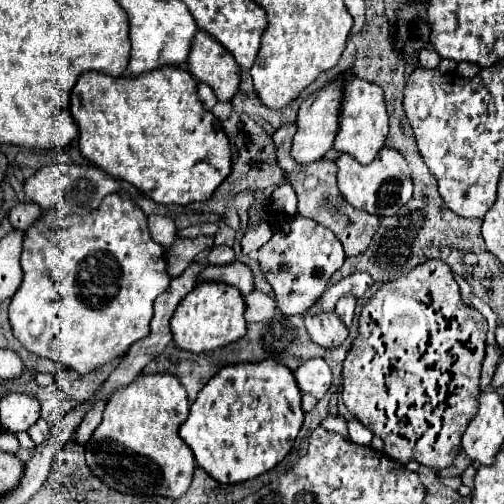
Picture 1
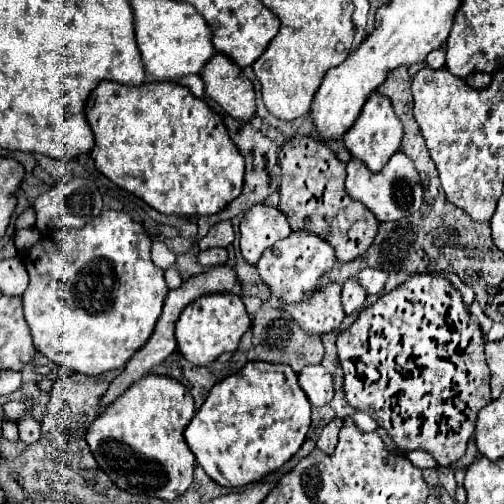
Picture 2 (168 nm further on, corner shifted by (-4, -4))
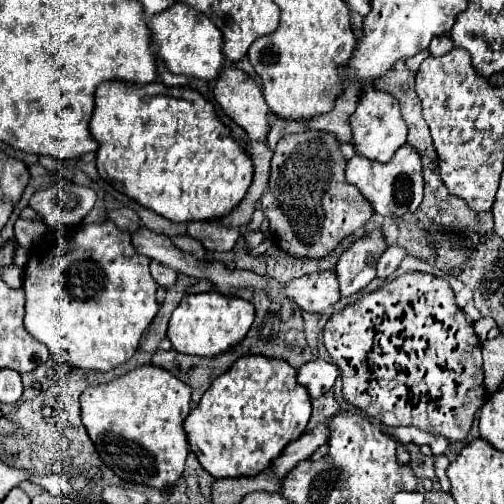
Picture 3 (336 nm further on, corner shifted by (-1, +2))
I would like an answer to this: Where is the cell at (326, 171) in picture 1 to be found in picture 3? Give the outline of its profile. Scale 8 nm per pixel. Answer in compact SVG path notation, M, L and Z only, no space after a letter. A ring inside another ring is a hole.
M308 130L302 134L288 134L278 142L270 162L268 192L260 198L260 210L268 218L270 234L286 254L294 258L324 258L340 244L342 238L350 236L356 228L370 220L374 214L372 204L360 194L360 190L356 190L356 186L346 182L344 170L346 158L340 152L338 138L330 132Z

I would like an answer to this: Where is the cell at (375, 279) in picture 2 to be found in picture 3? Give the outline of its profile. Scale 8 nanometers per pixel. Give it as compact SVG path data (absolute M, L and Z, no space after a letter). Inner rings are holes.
M390 246L390 248L382 254L382 258L380 258L380 262L378 262L378 276L380 276L380 278L388 278L388 276L400 266L400 262L402 262L404 256L406 256L406 250L404 250L404 248L400 248L400 246Z

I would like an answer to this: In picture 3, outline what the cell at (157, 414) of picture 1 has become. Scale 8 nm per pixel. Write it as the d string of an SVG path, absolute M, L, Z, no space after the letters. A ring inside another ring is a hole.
M146 364L108 384L90 386L88 390L84 390L84 394L80 396L82 424L104 464L114 470L122 480L152 488L166 488L172 486L184 472L184 460L188 456L184 420L190 414L190 392L190 386L178 380L168 370Z

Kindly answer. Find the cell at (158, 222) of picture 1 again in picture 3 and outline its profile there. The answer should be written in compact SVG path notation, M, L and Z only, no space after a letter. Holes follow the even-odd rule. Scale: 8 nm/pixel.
M156 260L150 262L150 272L152 272L152 278L156 280L156 284L162 286L162 288L166 288L166 290L176 284L178 272L172 270L172 268L168 268L168 266L164 266L164 264L160 264L160 262L156 262Z

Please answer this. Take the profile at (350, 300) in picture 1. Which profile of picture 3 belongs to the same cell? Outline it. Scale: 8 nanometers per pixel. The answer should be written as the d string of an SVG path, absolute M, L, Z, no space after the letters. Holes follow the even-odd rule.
M380 230L368 232L364 238L356 240L338 260L336 274L340 282L342 296L358 294L376 278L376 264L386 250L384 234Z

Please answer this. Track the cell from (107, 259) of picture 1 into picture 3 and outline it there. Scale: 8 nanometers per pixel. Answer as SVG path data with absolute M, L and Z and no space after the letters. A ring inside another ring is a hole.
M104 220L100 224L80 224L70 230L70 238L60 244L50 244L48 252L30 252L30 260L24 266L26 290L26 316L24 326L30 336L42 342L54 360L66 362L78 368L112 370L128 362L140 346L142 334L160 310L156 302L156 282L150 276L150 260L136 252L128 232L116 228L114 222ZM68 244L68 254L62 256Z

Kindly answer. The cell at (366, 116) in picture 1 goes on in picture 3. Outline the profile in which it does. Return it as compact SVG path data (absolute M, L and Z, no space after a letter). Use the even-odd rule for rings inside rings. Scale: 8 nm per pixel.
M368 88L362 94L356 112L352 114L350 124L352 124L352 144L356 148L356 154L360 154L364 158L370 158L370 160L386 164L394 156L394 152L402 144L406 144L408 126L406 126L406 122L402 118L400 104L388 92L380 92L380 90Z

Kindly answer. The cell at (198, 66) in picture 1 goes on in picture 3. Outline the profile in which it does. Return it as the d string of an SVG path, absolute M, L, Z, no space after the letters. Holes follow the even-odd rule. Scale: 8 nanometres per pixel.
M224 68L216 78L214 96L222 110L246 130L252 140L266 140L270 132L268 104L256 82L238 68Z

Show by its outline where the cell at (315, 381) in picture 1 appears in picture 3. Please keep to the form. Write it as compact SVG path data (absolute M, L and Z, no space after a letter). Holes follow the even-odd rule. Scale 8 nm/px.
M314 358L302 364L298 370L298 382L308 386L310 398L320 398L324 392L328 392L334 386L336 376L338 376L338 366L322 358Z

